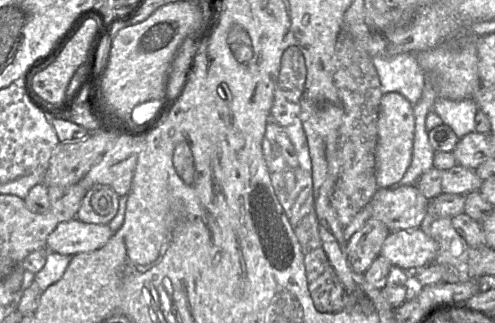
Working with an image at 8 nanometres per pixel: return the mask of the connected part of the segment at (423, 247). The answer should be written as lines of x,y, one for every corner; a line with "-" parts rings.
420,227
391,232
385,239
380,255
394,266
412,272
433,262
437,243

